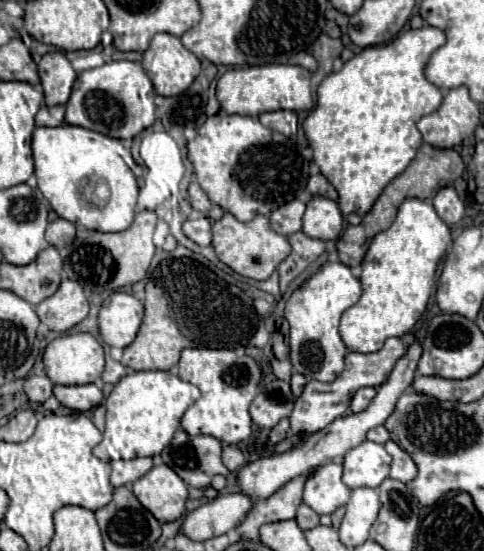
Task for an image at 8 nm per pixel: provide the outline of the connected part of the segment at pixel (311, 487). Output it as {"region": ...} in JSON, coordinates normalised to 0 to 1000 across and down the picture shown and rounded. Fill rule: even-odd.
{"region":[[[674,840],[653,851],[653,858],[632,873],[628,913],[640,917],[657,935],[690,931],[698,920],[715,917],[723,906],[723,887],[707,873],[707,844]]]}

